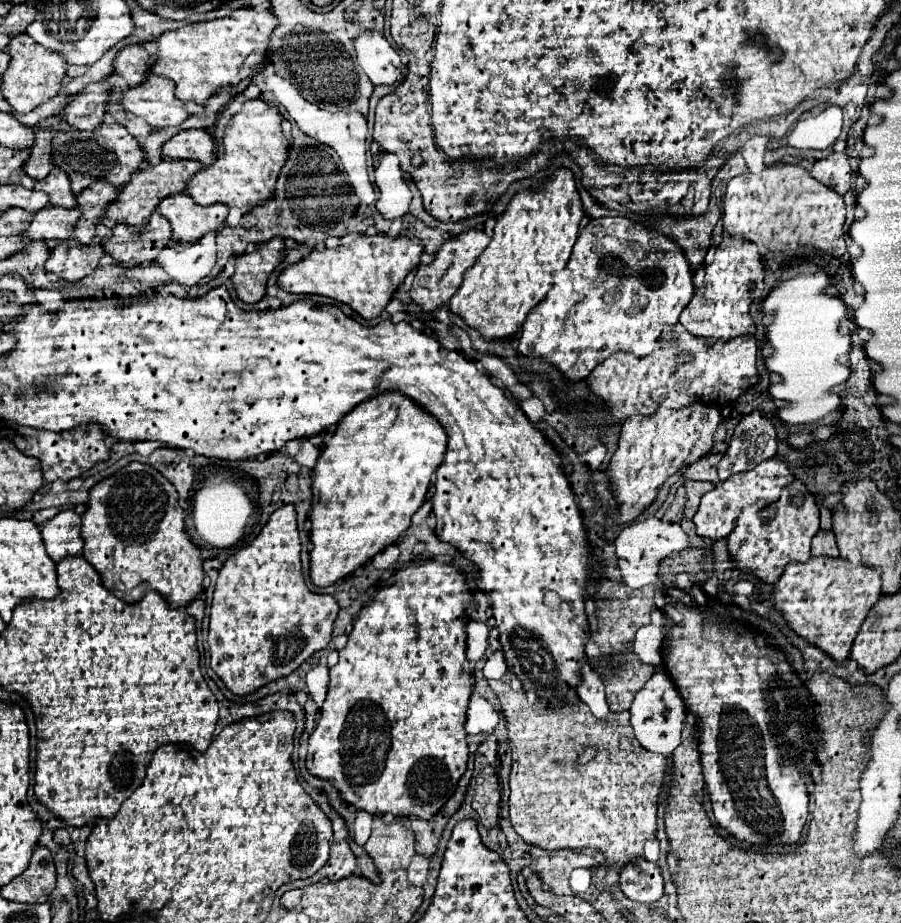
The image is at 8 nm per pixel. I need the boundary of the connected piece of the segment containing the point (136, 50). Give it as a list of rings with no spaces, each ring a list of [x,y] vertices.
[[[128,46],[118,52],[114,60],[114,70],[116,74],[124,76],[130,86],[136,86],[146,80],[150,64],[154,64],[154,56],[148,54],[144,46]]]

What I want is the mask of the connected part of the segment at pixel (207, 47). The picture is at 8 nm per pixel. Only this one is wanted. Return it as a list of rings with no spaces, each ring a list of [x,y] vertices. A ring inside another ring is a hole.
[[[240,8],[220,20],[188,24],[180,30],[166,32],[158,38],[158,62],[152,66],[152,74],[174,80],[178,100],[204,104],[220,88],[238,86],[266,64],[270,34],[276,26],[278,20],[270,10],[258,12],[254,8]]]

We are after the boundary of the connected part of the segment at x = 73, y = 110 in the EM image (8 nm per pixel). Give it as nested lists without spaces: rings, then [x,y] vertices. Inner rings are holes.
[[[96,82],[92,84],[92,92],[82,92],[78,94],[64,110],[64,118],[72,128],[80,130],[94,130],[98,124],[102,124],[104,114],[106,114],[106,104],[108,96],[112,92],[112,86],[106,82]]]

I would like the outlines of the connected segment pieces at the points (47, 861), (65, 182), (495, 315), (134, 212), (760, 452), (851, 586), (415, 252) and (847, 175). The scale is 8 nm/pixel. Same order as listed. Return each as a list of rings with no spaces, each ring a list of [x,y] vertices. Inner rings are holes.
[[[38,846],[30,858],[30,866],[14,878],[10,884],[2,886],[2,896],[12,902],[48,902],[56,884],[56,868],[50,850]]]
[[[54,168],[46,180],[36,182],[34,190],[44,190],[46,194],[50,194],[52,206],[60,206],[60,208],[76,208],[78,206],[76,194],[70,188],[70,180],[68,180],[66,172],[62,172],[60,168]]]
[[[566,168],[556,170],[554,176],[538,190],[518,192],[508,204],[506,212],[498,218],[490,246],[466,272],[462,286],[452,296],[448,304],[450,312],[460,316],[466,322],[466,326],[476,328],[486,340],[506,340],[518,336],[530,310],[536,308],[546,298],[546,292],[562,280],[568,258],[572,256],[572,246],[578,238],[582,218],[584,218],[584,208],[574,184],[574,176]]]
[[[162,160],[158,166],[146,166],[132,174],[132,180],[120,190],[120,196],[114,204],[106,208],[106,216],[118,224],[126,226],[142,226],[148,224],[152,212],[158,208],[160,200],[166,196],[174,196],[186,190],[186,184],[194,176],[194,172],[202,170],[202,162],[194,160]]]
[[[752,412],[740,420],[728,440],[728,450],[718,466],[720,480],[728,480],[738,472],[748,472],[756,464],[776,456],[776,430],[760,412]]]
[[[818,556],[806,564],[788,564],[772,592],[774,608],[782,614],[786,624],[798,636],[806,638],[808,644],[814,644],[842,664],[848,658],[864,618],[880,598],[880,570],[854,566],[844,558]]]
[[[358,236],[348,246],[338,246],[336,250],[314,250],[308,260],[286,268],[278,278],[278,286],[290,294],[320,294],[332,298],[348,304],[360,318],[372,320],[382,314],[404,278],[420,266],[422,252],[424,246],[406,236]]]
[[[832,152],[828,158],[818,160],[810,172],[818,182],[824,186],[832,188],[840,196],[844,196],[850,188],[850,178],[852,178],[852,168],[848,162],[848,156],[844,152]]]

